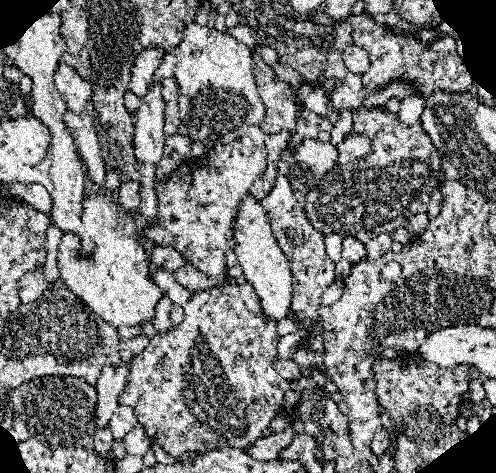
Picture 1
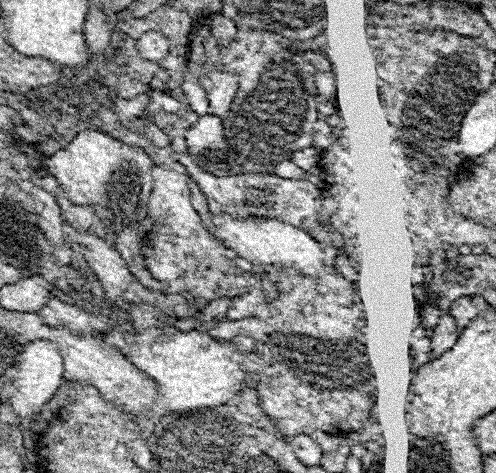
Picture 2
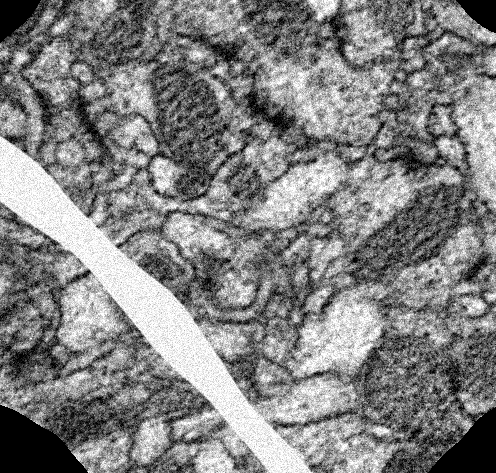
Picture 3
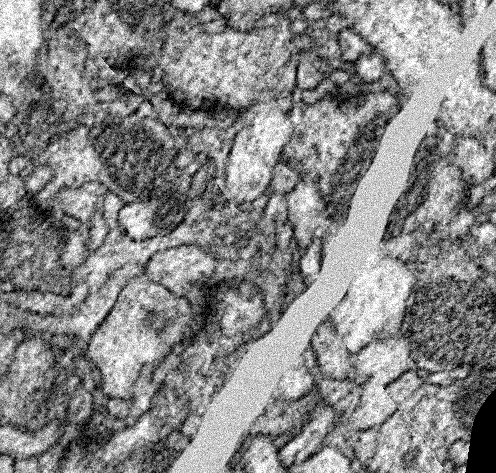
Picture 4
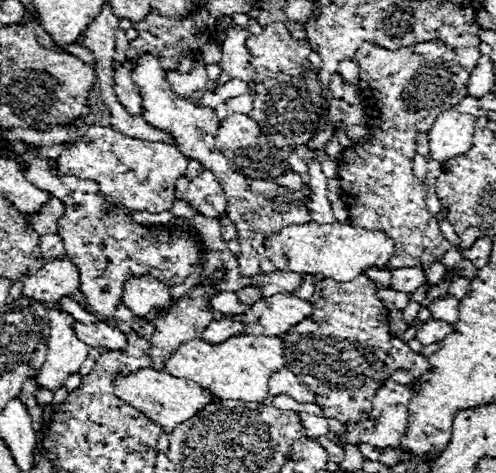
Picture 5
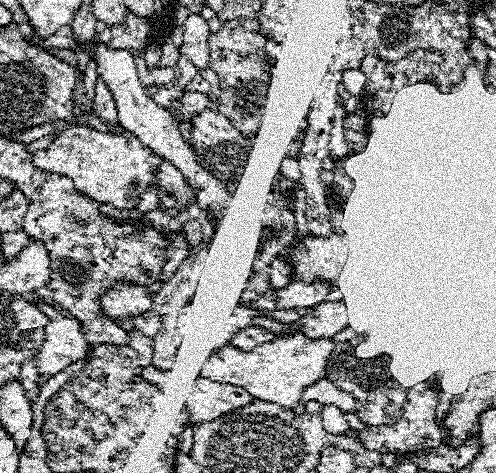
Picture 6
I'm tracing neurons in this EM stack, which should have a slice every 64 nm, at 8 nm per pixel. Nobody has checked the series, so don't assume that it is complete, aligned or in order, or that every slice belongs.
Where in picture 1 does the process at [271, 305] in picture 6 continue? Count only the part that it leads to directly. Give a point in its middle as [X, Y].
[168, 257]

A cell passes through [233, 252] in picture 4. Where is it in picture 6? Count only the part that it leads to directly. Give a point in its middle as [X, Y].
[193, 231]

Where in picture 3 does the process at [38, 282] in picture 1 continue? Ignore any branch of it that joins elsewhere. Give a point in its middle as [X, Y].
[382, 432]

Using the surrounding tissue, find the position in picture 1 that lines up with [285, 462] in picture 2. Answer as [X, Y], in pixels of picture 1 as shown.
[99, 411]

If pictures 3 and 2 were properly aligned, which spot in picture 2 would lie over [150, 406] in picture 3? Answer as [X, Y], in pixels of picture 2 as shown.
[56, 271]

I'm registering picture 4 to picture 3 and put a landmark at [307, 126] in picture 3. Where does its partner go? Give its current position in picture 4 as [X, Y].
[232, 100]

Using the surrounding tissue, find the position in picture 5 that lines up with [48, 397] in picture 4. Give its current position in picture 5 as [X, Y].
[39, 98]

